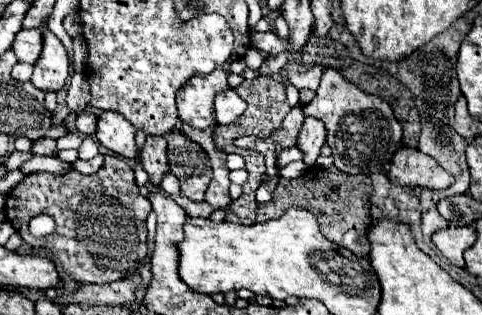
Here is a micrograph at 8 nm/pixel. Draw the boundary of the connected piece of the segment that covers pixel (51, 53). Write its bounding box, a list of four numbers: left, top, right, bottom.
[31,22,69,90]

